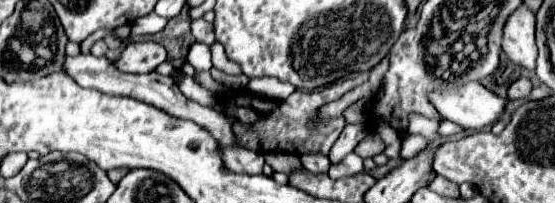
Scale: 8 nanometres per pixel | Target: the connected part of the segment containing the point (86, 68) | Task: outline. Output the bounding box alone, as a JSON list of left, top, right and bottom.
[65,54,239,148]

